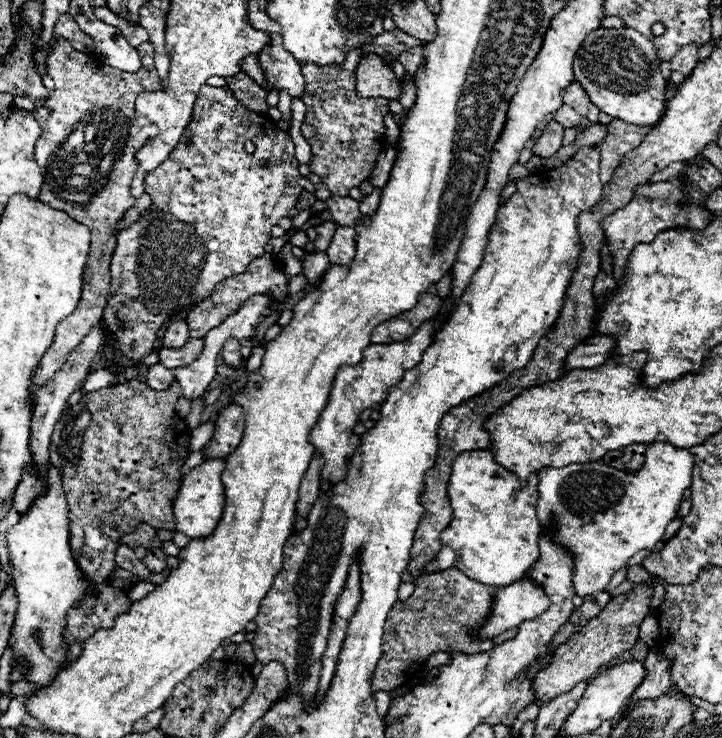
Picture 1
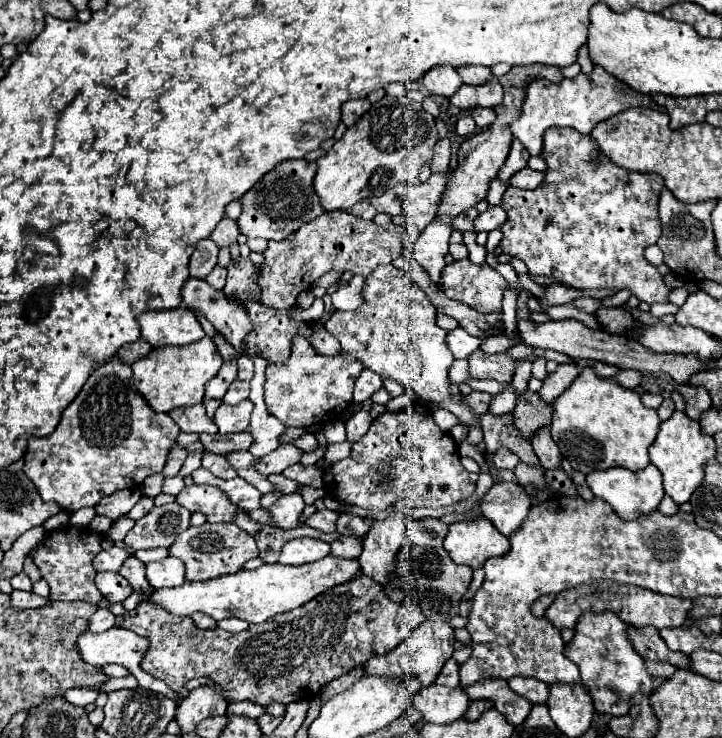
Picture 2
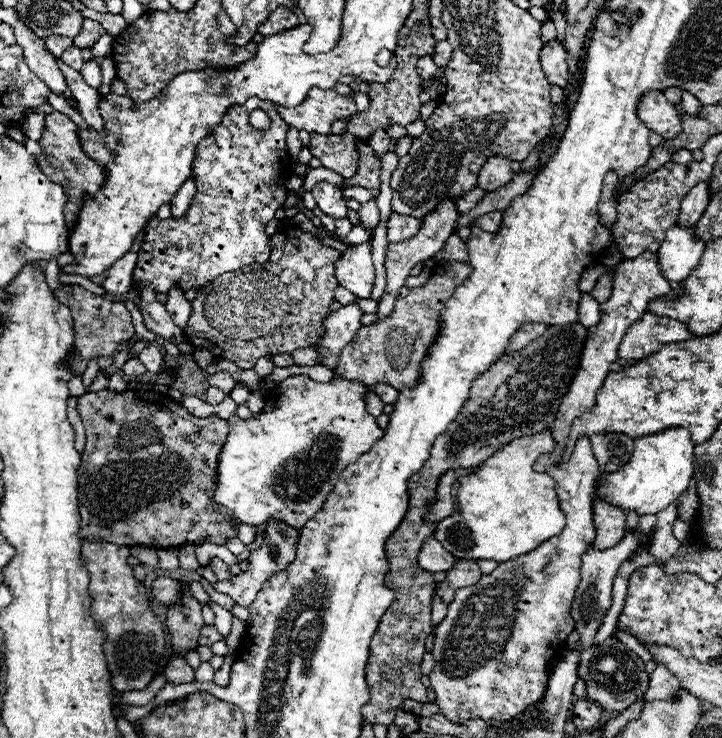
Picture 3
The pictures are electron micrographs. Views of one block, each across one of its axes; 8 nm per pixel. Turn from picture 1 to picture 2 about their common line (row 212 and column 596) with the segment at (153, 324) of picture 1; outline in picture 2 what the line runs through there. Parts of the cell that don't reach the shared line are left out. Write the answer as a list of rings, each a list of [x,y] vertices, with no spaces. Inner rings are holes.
[[[550,128],[544,134],[542,160],[546,160],[544,180],[536,190],[518,190],[508,186],[502,196],[502,206],[508,212],[508,220],[502,224],[502,252],[520,258],[530,274],[554,278],[570,288],[596,290],[596,288],[628,288],[632,294],[648,304],[666,302],[670,290],[666,288],[658,270],[646,262],[644,250],[656,244],[660,238],[658,196],[664,188],[664,180],[658,174],[630,172],[604,160],[592,164],[594,140],[574,128]]]

